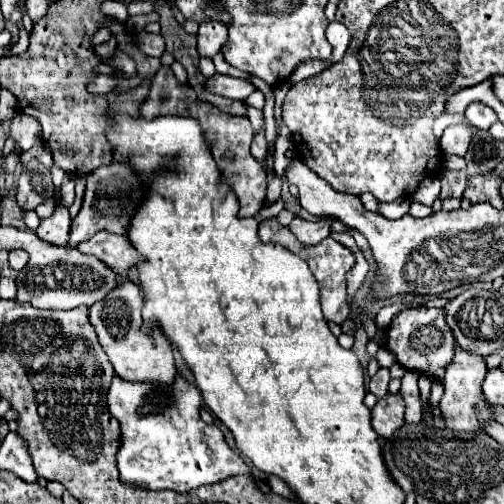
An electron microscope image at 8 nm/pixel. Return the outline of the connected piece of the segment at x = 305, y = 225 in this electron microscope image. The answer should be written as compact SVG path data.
M296 217L290 223L290 229L298 237L300 243L316 245L316 243L320 243L322 239L326 239L330 235L330 225L332 225L332 219L320 219L320 221L312 223L312 221L304 221L304 219Z

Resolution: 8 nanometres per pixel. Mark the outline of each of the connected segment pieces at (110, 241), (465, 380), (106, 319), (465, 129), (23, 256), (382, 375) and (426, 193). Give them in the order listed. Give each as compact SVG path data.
M98 231L92 239L80 243L78 251L96 255L120 275L126 275L128 267L134 267L138 261L142 261L138 251L124 235L114 235L108 231Z
M460 345L454 347L452 363L446 365L446 373L444 373L444 379L442 379L444 395L440 399L440 409L444 413L448 429L478 433L478 431L482 431L482 423L492 421L490 407L486 405L486 401L482 397L482 389L480 389L486 371L488 371L488 367L484 363L484 357L474 355L474 353L466 353Z
M132 281L122 283L114 291L110 291L102 301L94 303L90 309L90 323L94 325L98 333L98 341L102 349L106 351L116 375L126 381L140 381L140 383L150 383L150 385L160 385L160 387L170 387L176 381L176 365L174 365L174 353L172 345L162 333L156 335L146 335L140 331L142 325L142 291L138 285Z
M462 121L460 125L450 125L440 141L440 149L444 155L466 155L466 149L472 141L474 131L478 131L474 125Z
M22 249L10 251L10 267L12 267L12 269L20 271L26 263L28 263L28 253L26 253L26 251L22 251Z
M380 367L378 372L368 383L368 391L374 393L378 399L388 393L388 381L390 381L390 371L388 368Z
M426 177L412 194L412 199L421 202L424 205L432 206L438 197L440 190L441 184L438 177Z

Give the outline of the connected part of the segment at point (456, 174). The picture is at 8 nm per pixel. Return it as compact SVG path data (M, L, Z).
M448 171L442 177L442 193L440 193L440 197L442 199L446 199L446 197L462 197L466 181L468 181L466 171Z

